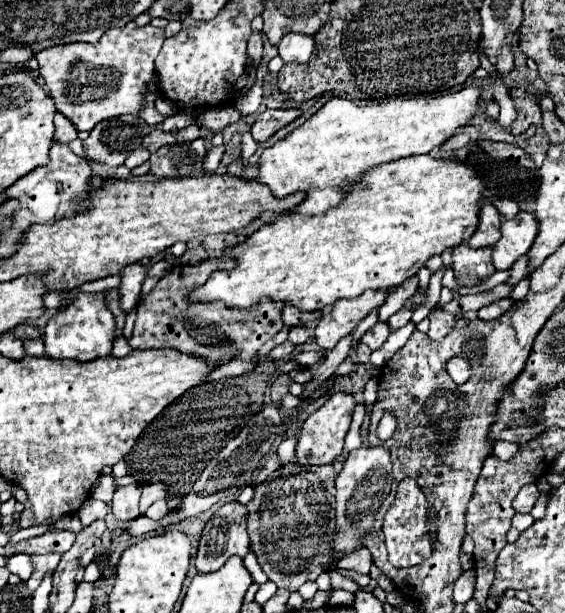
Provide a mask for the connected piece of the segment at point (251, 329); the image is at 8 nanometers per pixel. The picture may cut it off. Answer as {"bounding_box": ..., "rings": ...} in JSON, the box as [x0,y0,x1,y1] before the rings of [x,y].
{"bounding_box":[128,255,282,365],"rings":[[[224,255],[220,259],[206,259],[198,265],[174,265],[152,289],[144,295],[138,305],[138,317],[128,343],[134,349],[166,349],[174,347],[182,353],[204,357],[208,365],[228,361],[228,359],[250,359],[256,351],[272,339],[282,327],[282,315],[276,301],[264,297],[252,309],[230,309],[220,301],[200,303],[186,301],[188,293],[202,287],[214,271],[228,271],[236,267],[234,255]]]}

